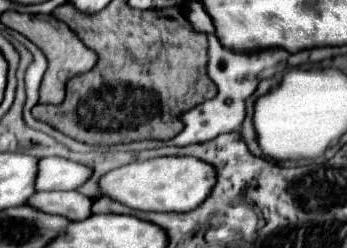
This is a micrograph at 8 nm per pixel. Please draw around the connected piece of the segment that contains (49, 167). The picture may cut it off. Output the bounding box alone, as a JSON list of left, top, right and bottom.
[35,158,91,192]

